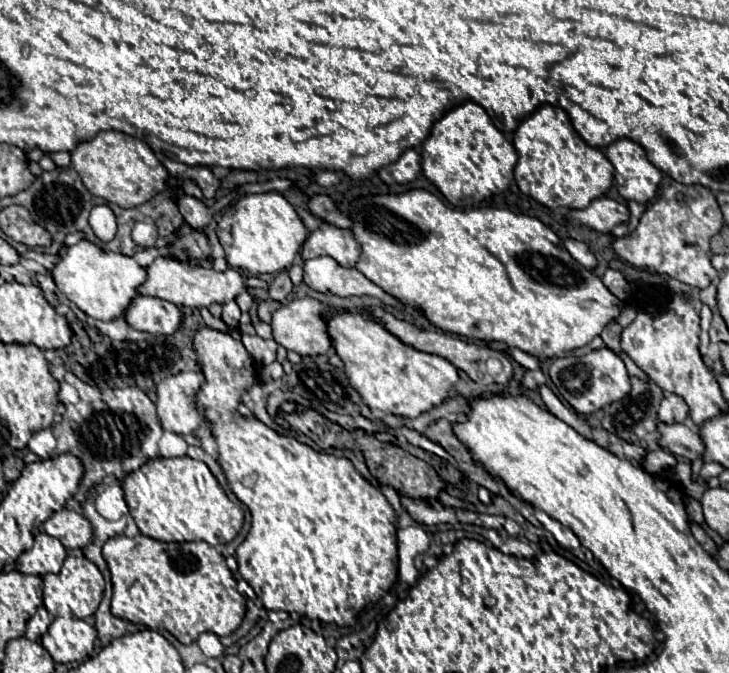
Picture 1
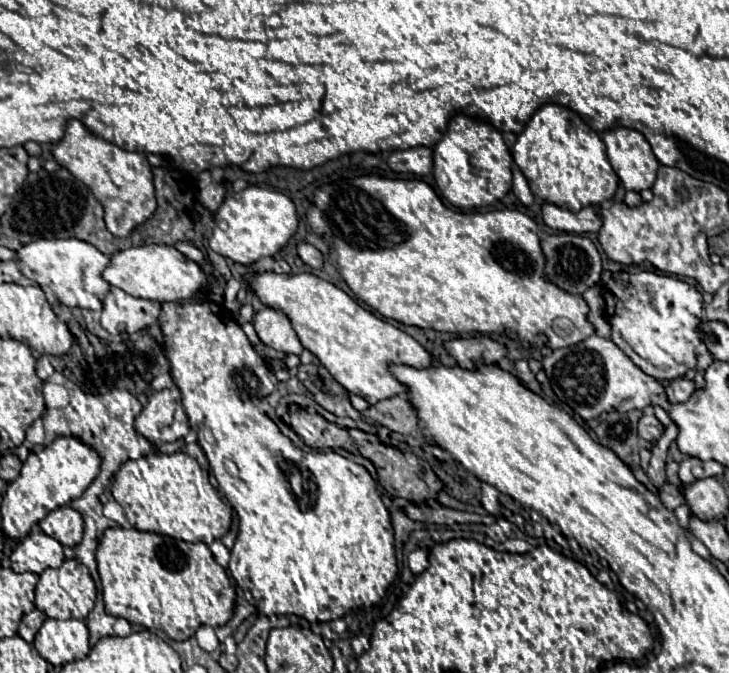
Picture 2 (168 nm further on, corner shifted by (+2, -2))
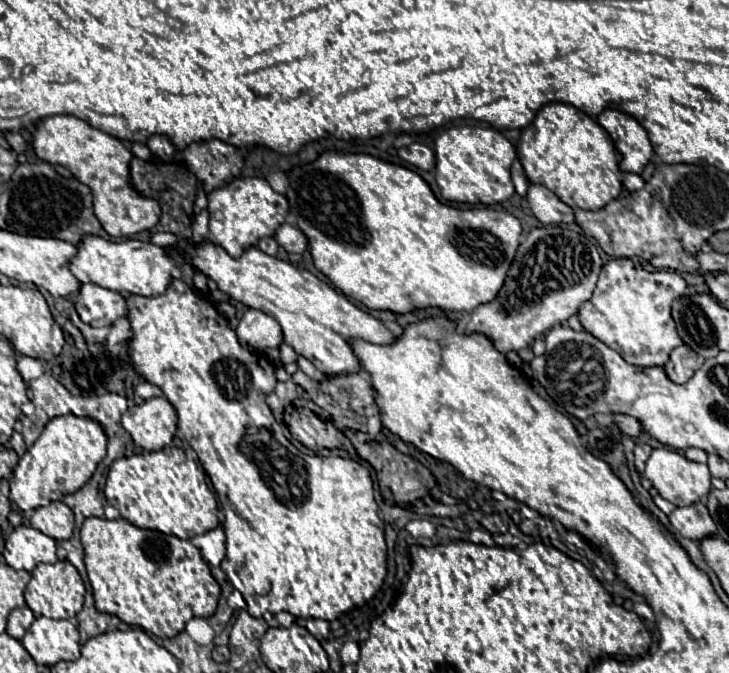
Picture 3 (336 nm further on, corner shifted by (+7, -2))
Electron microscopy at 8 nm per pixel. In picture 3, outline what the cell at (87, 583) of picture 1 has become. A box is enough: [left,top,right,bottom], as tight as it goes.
[25,561,85,619]

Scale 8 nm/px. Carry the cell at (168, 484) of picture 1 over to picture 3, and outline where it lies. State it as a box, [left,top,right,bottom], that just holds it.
[105,447,219,539]

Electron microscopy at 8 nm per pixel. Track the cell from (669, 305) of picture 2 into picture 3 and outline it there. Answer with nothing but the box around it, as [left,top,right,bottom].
[577,257,687,367]

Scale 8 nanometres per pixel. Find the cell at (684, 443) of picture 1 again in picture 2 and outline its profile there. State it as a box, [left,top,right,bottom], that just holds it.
[638,415,664,443]

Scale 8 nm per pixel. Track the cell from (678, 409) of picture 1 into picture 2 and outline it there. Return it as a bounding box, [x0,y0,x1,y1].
[666,377,694,403]

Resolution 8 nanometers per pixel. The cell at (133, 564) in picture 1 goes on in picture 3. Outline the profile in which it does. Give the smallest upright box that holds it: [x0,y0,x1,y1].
[81,517,221,639]

